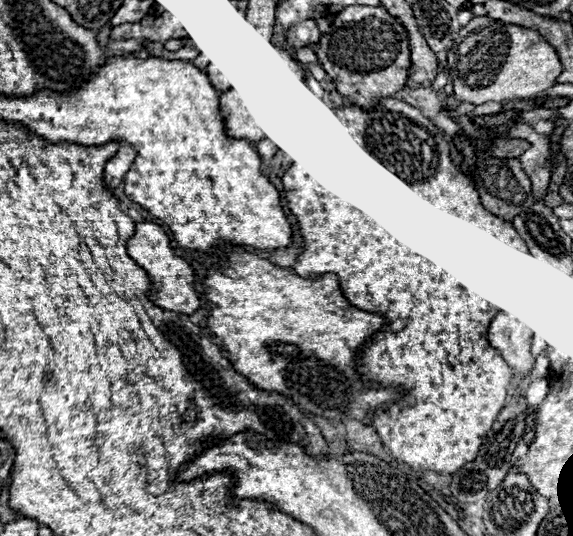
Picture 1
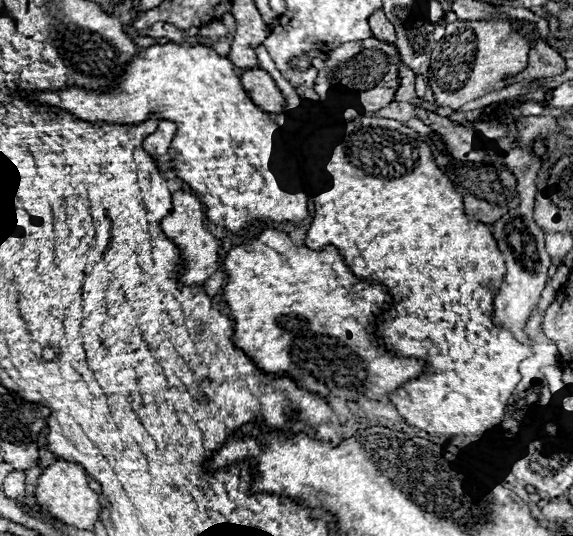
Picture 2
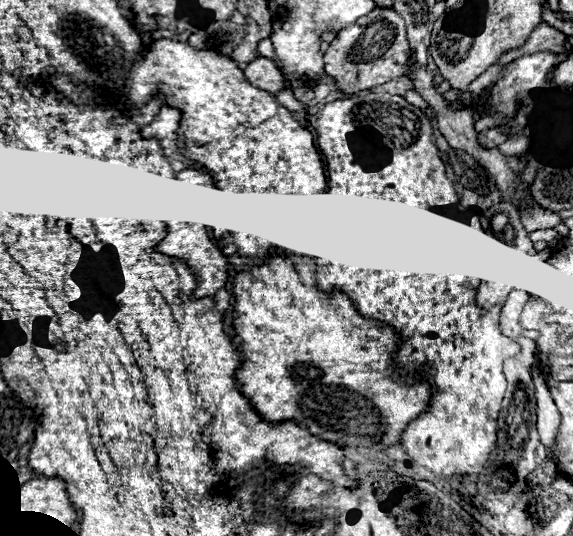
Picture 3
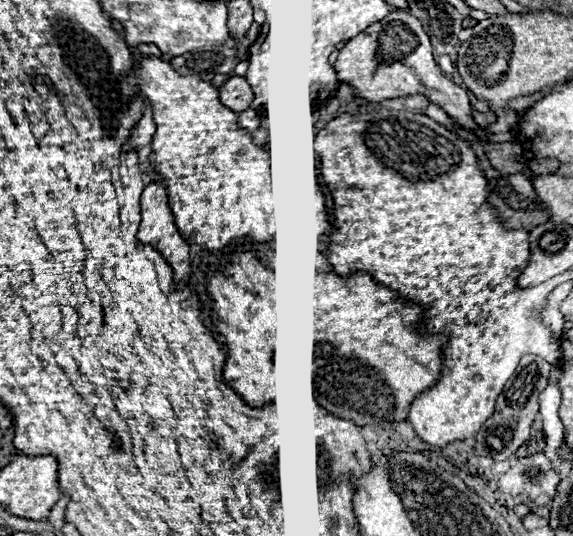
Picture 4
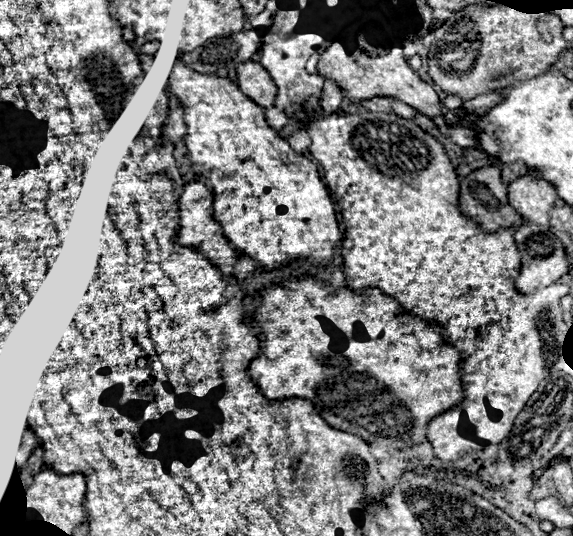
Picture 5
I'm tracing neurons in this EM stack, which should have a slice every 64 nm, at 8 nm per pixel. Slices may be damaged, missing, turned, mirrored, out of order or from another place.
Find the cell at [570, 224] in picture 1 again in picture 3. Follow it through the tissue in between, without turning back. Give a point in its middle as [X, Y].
[543, 235]

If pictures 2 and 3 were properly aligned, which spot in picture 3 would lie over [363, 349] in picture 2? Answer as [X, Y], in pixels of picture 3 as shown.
[370, 391]

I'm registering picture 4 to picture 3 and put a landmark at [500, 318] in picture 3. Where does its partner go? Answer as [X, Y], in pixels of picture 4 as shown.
[536, 305]

